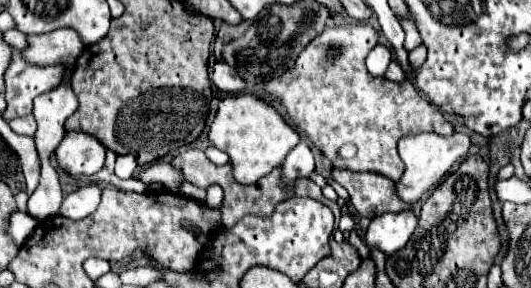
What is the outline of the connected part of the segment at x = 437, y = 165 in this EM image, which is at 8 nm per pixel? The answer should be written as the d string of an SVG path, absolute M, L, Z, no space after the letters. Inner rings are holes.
M421 133L421 135L407 135L399 139L399 157L405 163L405 171L401 179L395 183L397 197L409 205L417 203L425 191L435 187L445 175L449 175L451 167L467 157L471 141L465 133L455 133L453 137L437 137L437 133Z

